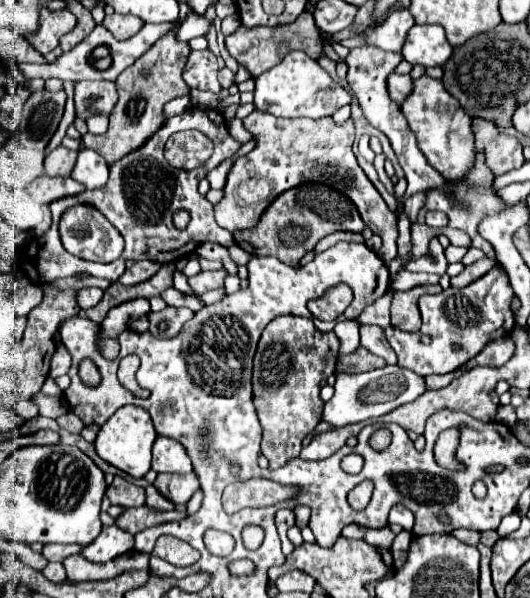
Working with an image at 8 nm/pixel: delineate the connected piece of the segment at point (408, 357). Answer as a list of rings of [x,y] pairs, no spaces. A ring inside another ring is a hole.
[[[492,269],[490,273],[486,273],[464,289],[450,287],[438,295],[422,295],[418,301],[422,313],[420,331],[406,333],[388,325],[384,333],[398,355],[400,367],[406,367],[422,377],[434,373],[450,373],[474,355],[478,355],[492,339],[510,335],[510,331],[514,329],[514,313],[510,309],[512,297],[514,291],[508,283],[506,273],[500,269]],[[456,343],[460,343],[460,349],[454,349]]]

